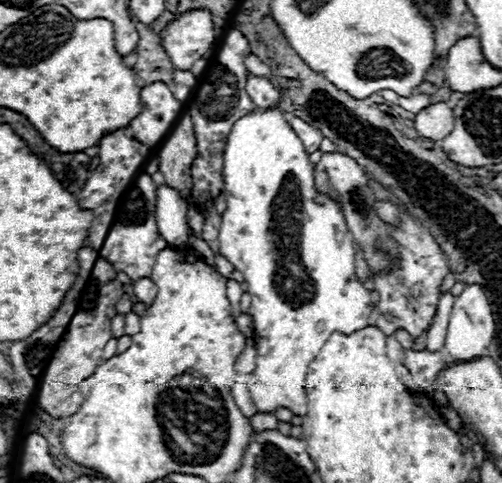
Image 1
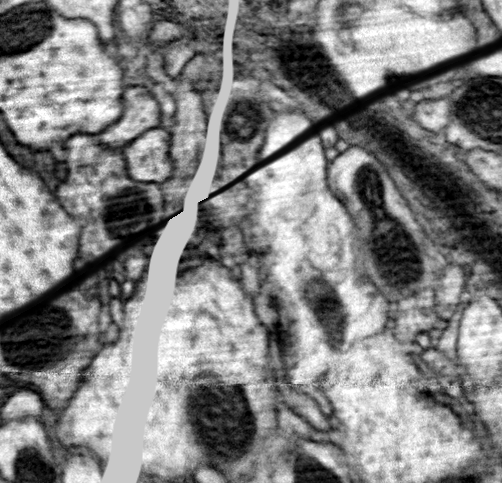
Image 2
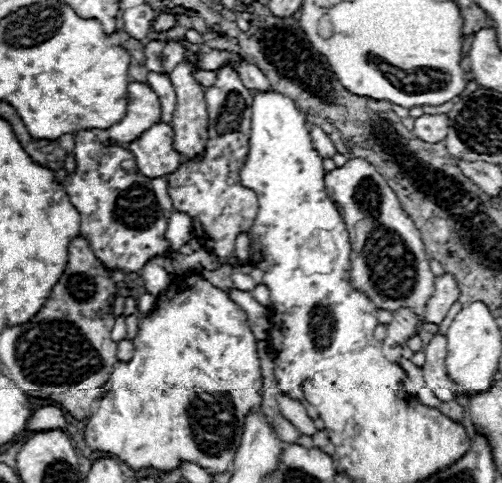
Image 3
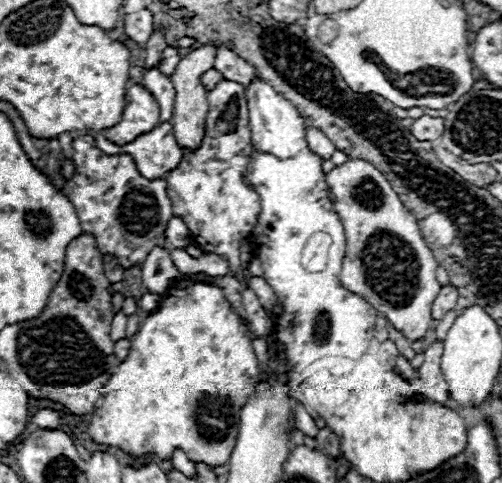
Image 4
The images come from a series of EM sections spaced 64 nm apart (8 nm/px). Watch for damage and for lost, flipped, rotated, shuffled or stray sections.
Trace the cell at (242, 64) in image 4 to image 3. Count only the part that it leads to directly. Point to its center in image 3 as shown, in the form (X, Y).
(252, 77)

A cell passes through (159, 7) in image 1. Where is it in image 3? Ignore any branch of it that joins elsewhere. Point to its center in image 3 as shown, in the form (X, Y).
(138, 20)

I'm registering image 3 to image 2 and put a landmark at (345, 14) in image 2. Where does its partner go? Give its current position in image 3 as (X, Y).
(326, 0)

